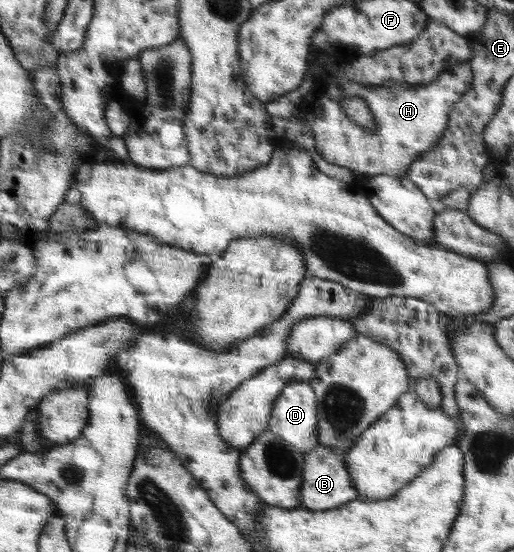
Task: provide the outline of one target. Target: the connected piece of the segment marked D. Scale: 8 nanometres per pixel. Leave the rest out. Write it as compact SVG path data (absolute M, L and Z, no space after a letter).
M307 381L287 384L278 393L275 400L270 420L268 421L268 431L282 437L292 448L302 452L311 451L311 449L320 446L316 407L316 395Z

